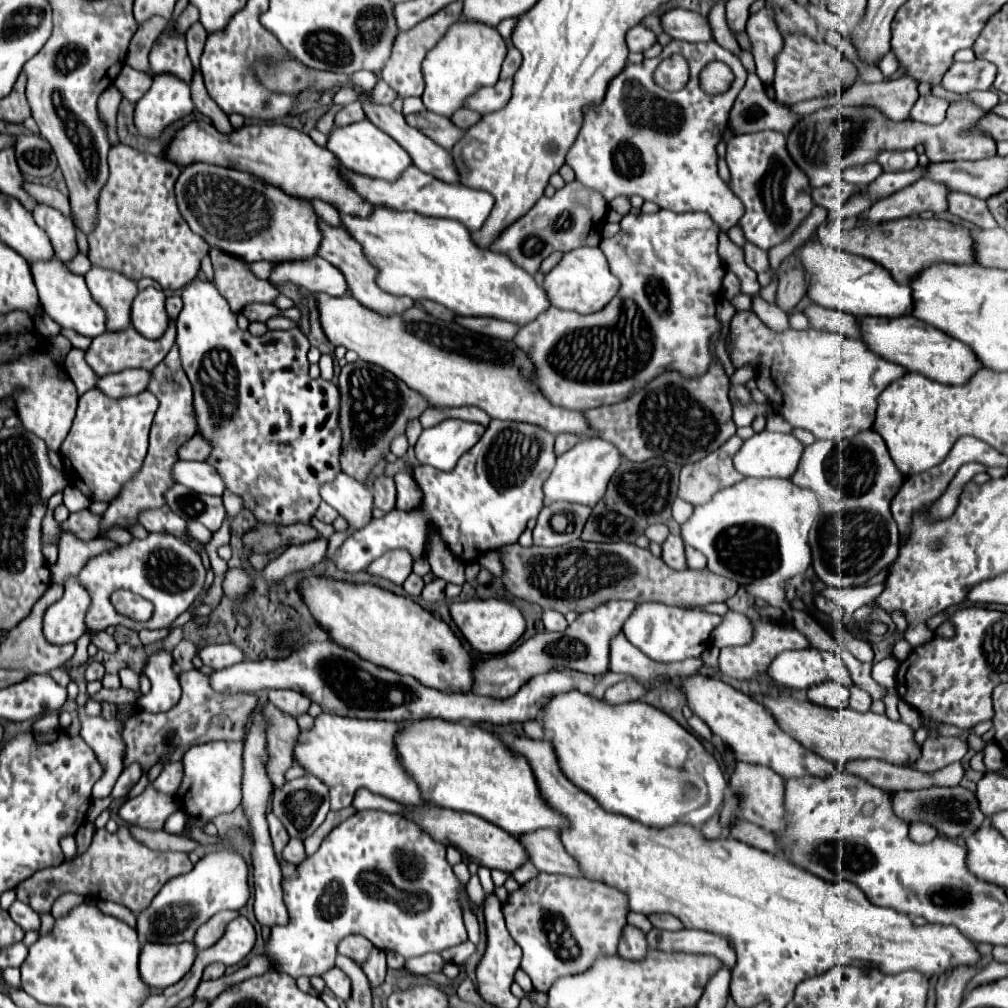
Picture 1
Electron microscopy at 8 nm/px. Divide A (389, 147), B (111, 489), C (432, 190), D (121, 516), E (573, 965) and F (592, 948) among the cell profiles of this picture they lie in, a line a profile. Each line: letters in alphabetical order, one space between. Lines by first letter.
A
B
C
D
E F

